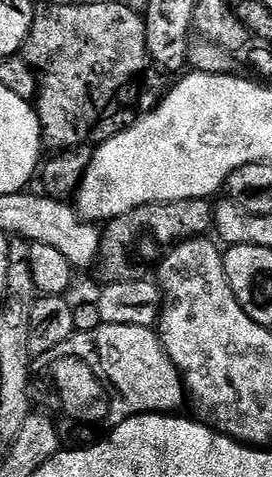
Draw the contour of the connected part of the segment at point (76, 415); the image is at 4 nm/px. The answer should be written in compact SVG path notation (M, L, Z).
M102 324L95 330L87 330L86 332L74 331L71 338L67 338L67 342L59 342L59 346L55 346L55 350L47 350L47 354L36 357L31 369L31 380L41 391L41 396L54 408L52 411L56 413L62 421L70 420L73 424L90 424L93 428L105 428L104 430L112 430L118 428L123 422L127 422L136 416L147 416L150 414L173 414L178 411L177 408L186 399L185 382L181 372L173 364L173 359L165 353L165 348L161 344L160 335L153 328L144 328L143 326L115 326L114 324Z

